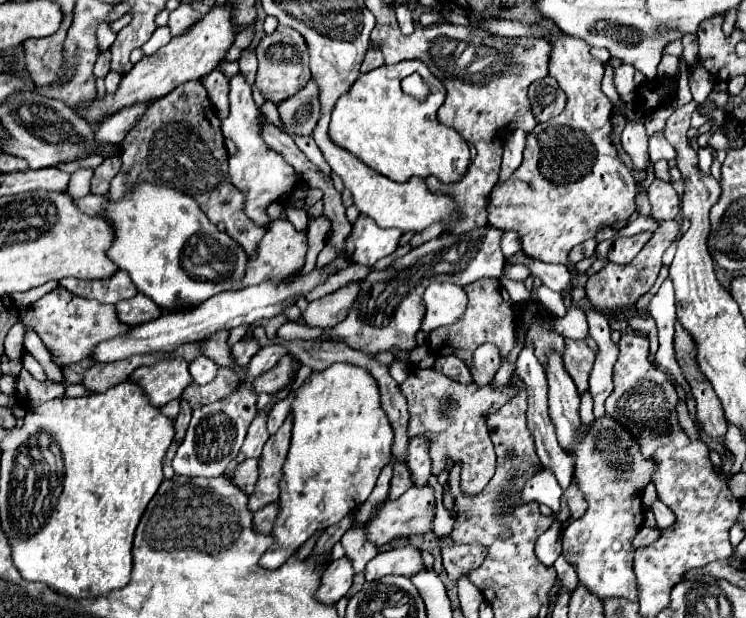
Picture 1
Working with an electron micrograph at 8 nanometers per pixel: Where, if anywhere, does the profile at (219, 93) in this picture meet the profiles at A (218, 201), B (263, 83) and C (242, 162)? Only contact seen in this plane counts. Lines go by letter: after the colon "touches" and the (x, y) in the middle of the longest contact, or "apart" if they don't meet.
A: touches (209, 100)
B: apart
C: touches (228, 100)

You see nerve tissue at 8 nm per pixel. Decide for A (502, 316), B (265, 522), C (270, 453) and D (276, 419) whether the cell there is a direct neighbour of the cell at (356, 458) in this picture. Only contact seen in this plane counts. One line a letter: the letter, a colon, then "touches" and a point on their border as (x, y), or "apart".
A: apart
B: touches (275, 518)
C: touches (285, 457)
D: touches (290, 404)

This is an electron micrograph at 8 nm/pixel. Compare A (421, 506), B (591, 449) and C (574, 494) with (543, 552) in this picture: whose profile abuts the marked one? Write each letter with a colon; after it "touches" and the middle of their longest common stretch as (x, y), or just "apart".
A: apart
B: touches (562, 541)
C: touches (559, 524)

